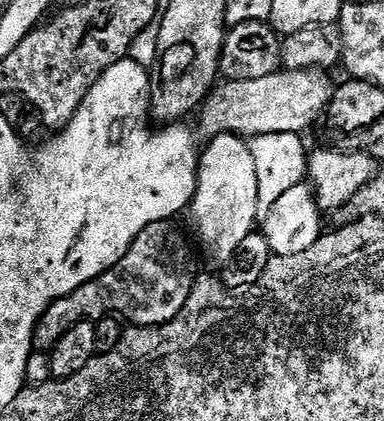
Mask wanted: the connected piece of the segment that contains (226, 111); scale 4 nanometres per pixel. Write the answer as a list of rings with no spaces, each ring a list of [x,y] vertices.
[[[279,69],[268,77],[256,77],[256,81],[226,81],[215,86],[200,107],[202,120],[196,131],[206,141],[211,141],[218,135],[237,135],[255,137],[264,134],[290,133],[301,136],[318,118],[327,114],[330,102],[334,100],[335,80],[329,79],[322,69],[291,71]]]

